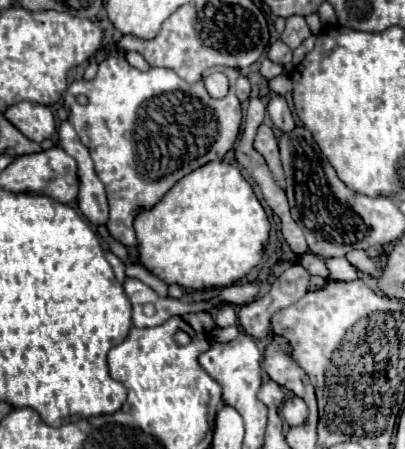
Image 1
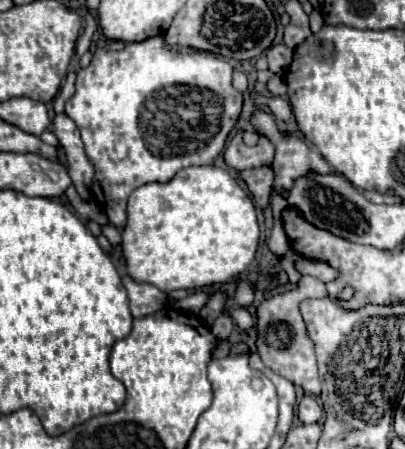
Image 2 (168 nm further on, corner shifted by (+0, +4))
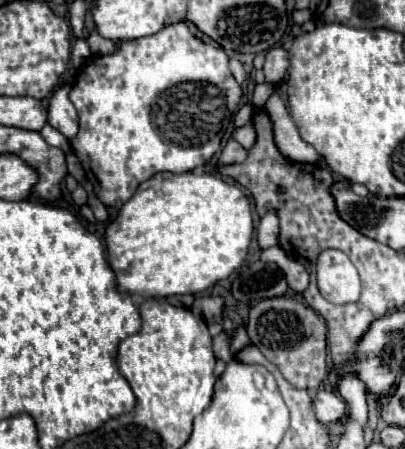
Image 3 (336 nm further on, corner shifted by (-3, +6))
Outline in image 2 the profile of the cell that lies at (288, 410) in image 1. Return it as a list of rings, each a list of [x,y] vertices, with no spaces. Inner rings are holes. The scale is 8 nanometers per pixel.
[[[302,396],[298,400],[298,418],[304,424],[312,424],[318,422],[322,416],[322,406],[318,406],[314,396]]]

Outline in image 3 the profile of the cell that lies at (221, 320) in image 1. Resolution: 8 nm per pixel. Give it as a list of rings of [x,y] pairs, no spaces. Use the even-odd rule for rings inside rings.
[[[223,332],[213,338],[213,354],[215,354],[217,360],[223,360],[223,362],[231,362],[233,360],[231,350],[229,350],[229,338]]]

